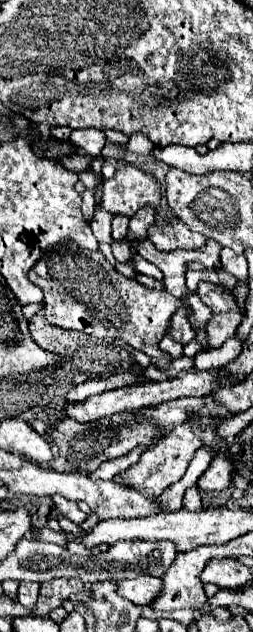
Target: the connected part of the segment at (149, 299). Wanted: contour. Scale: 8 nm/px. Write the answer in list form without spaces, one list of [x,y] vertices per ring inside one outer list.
[[[53,246],[29,272],[29,278],[43,288],[45,316],[55,326],[69,330],[75,328],[97,338],[121,338],[131,348],[145,352],[153,360],[161,360],[163,354],[159,350],[159,342],[165,336],[173,314],[181,306],[189,306],[189,322],[193,328],[197,328],[195,338],[201,342],[203,350],[209,350],[207,322],[213,318],[213,312],[201,302],[197,294],[189,292],[187,298],[175,298],[165,288],[155,290],[139,284],[137,280],[119,274],[99,250],[89,252],[81,246]]]

